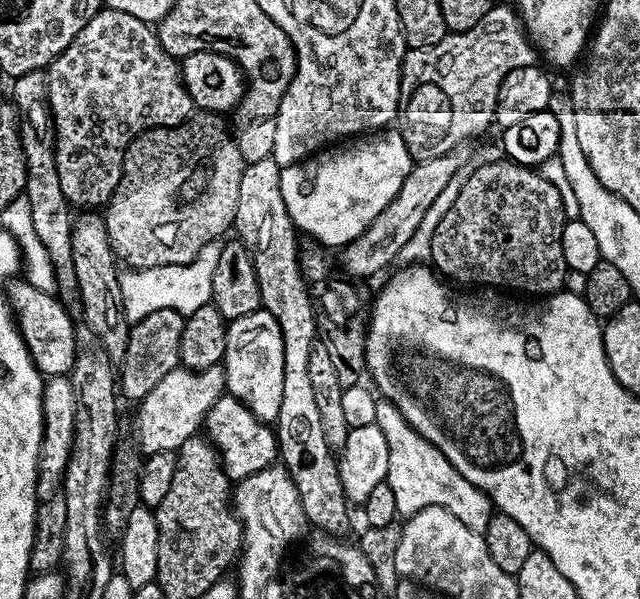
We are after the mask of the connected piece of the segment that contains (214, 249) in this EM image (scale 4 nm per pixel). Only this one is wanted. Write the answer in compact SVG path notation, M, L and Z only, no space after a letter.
M219 243L207 244L202 246L202 250L189 264L171 264L170 266L154 266L153 268L121 271L122 302L124 303L124 311L127 312L129 321L141 320L146 318L146 314L154 314L154 310L162 310L163 308L173 308L175 312L187 314L198 310L198 306L209 303L212 298L214 270L218 267L218 254L220 250L221 245Z

